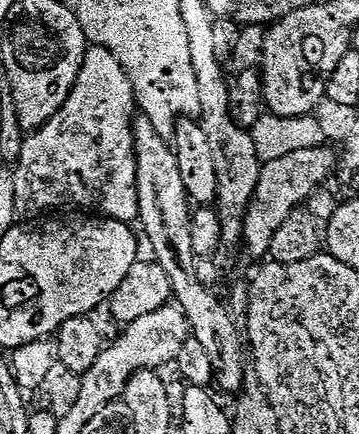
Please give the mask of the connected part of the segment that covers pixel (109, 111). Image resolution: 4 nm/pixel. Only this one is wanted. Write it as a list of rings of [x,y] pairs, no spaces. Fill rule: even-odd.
[[[89,46],[78,73],[78,81],[60,111],[60,143],[64,143],[64,139],[72,139],[72,143],[66,142],[64,147],[84,147],[84,151],[88,151],[84,127],[92,127],[92,131],[100,127],[100,135],[92,135],[92,155],[96,155],[96,159],[92,159],[92,163],[96,163],[92,171],[108,171],[108,175],[96,175],[96,187],[100,187],[100,207],[104,207],[104,217],[129,225],[140,218],[136,147],[133,143],[133,120],[137,111],[136,91],[132,88],[126,69],[122,69],[110,49]],[[76,111],[88,111],[92,119],[76,119]],[[96,115],[100,115],[100,119],[96,119]],[[72,131],[80,131],[80,135],[72,135]],[[112,171],[116,171],[116,175],[112,175]]]

